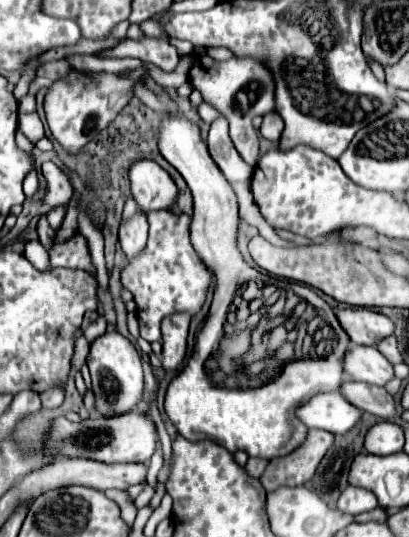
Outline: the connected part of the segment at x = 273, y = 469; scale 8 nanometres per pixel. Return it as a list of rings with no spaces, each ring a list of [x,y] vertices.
[[[308,430],[306,442],[302,442],[302,446],[298,446],[288,456],[270,460],[268,468],[260,476],[262,486],[270,492],[270,490],[276,490],[278,486],[306,484],[314,476],[320,460],[324,458],[324,454],[332,446],[332,442],[334,442],[334,436],[330,432]]]

